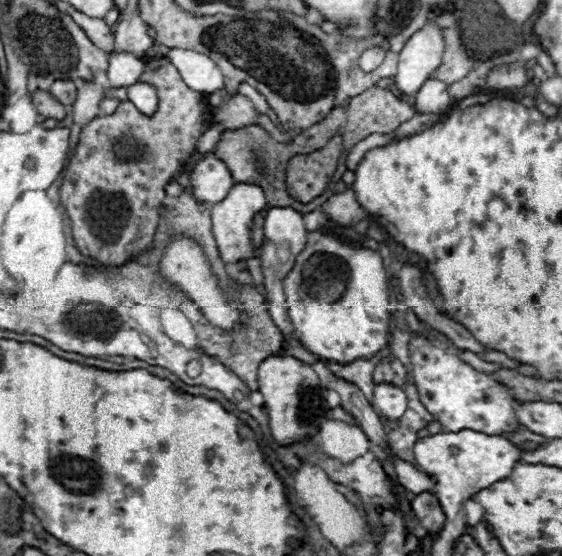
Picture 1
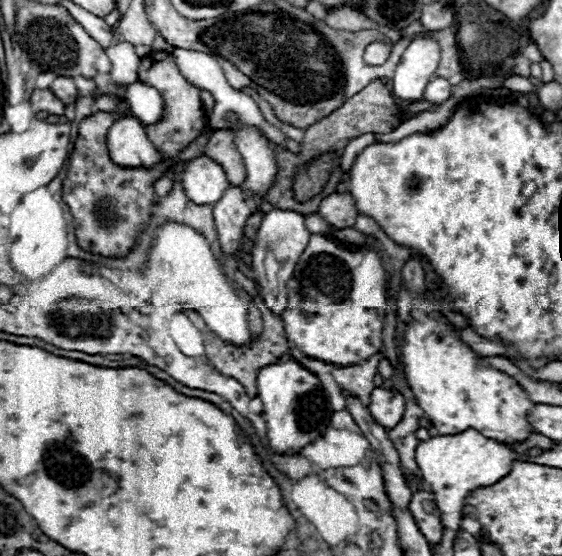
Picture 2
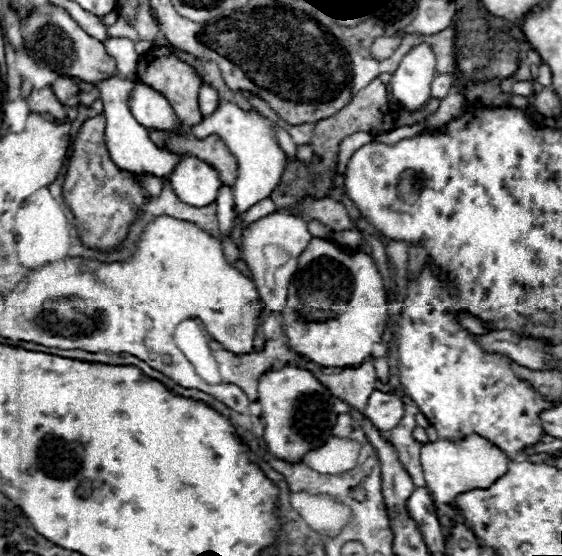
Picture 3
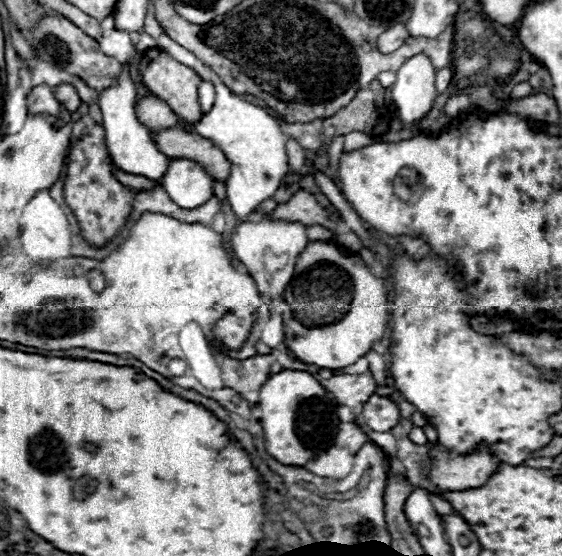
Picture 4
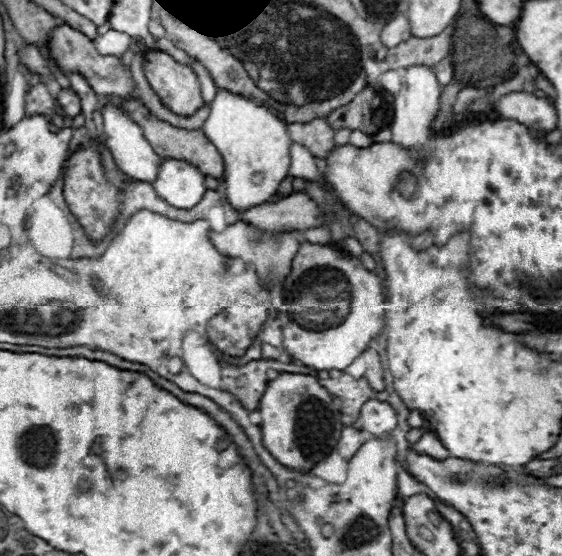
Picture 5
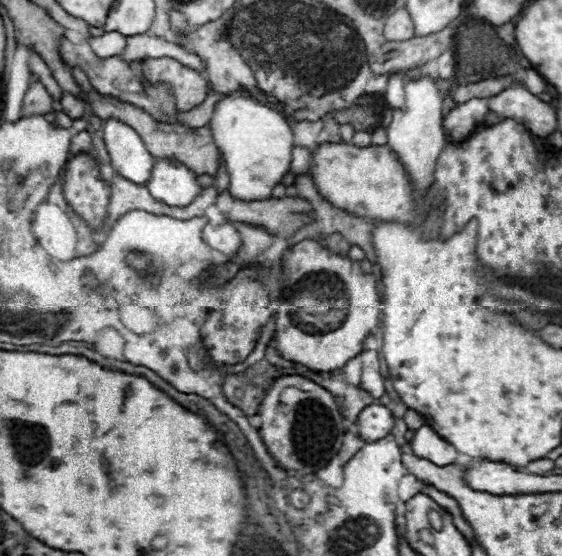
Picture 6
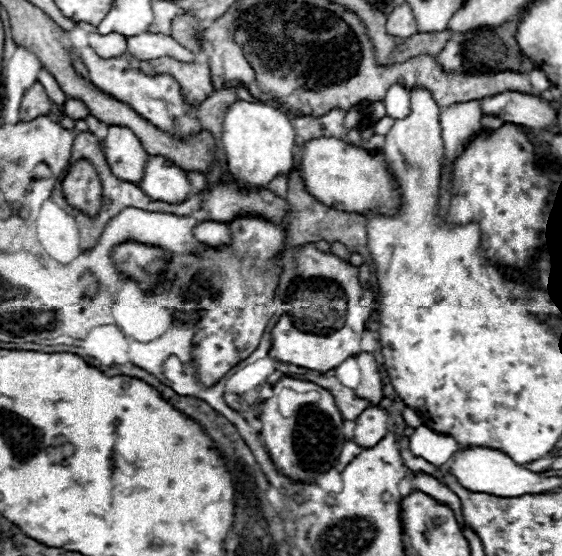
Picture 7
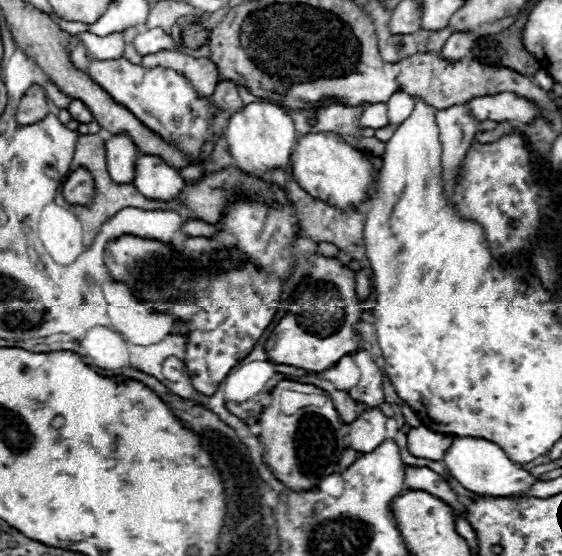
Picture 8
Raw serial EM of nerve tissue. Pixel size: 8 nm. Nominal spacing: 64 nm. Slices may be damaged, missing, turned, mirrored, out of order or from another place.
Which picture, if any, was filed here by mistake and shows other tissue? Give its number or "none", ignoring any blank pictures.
none

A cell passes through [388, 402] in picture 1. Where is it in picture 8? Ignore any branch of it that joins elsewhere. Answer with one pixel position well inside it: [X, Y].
[370, 431]

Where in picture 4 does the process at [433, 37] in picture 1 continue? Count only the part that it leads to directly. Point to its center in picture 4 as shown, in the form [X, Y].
[415, 95]

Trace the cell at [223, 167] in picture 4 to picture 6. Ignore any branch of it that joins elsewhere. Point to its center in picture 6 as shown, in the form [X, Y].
[196, 149]

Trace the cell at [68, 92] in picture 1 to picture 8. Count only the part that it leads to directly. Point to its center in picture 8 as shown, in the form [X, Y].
[78, 110]

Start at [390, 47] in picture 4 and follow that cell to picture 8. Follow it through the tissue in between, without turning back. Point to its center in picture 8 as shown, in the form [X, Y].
[406, 19]

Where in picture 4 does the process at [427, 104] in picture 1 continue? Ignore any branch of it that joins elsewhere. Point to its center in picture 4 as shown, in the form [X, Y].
[444, 77]

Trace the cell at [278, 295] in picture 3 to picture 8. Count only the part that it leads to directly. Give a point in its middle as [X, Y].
[195, 229]

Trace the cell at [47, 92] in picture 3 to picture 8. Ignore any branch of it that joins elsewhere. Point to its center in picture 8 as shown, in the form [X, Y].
[33, 107]

